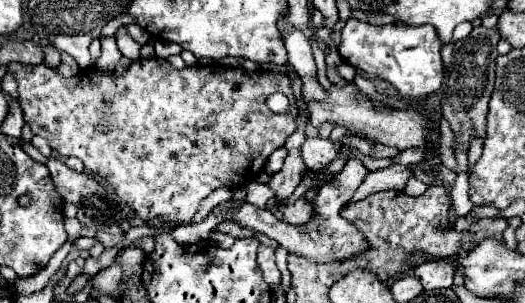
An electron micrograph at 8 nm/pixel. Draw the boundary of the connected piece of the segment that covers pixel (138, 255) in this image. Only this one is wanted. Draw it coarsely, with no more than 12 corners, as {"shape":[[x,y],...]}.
{"shape":[[138,247],[118,253],[122,283],[142,275],[144,253]]}

